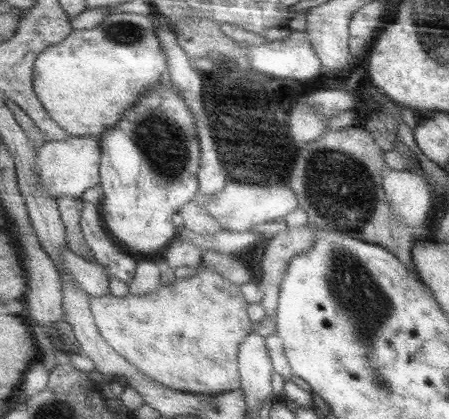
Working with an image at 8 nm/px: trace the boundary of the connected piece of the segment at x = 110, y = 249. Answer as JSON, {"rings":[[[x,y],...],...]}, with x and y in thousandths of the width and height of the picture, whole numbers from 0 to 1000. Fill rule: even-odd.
{"rings":[[[187,480],[183,539],[200,592],[214,604],[220,628],[269,671],[292,680],[307,649],[307,613],[283,599],[243,554],[232,532],[225,489]]]}

